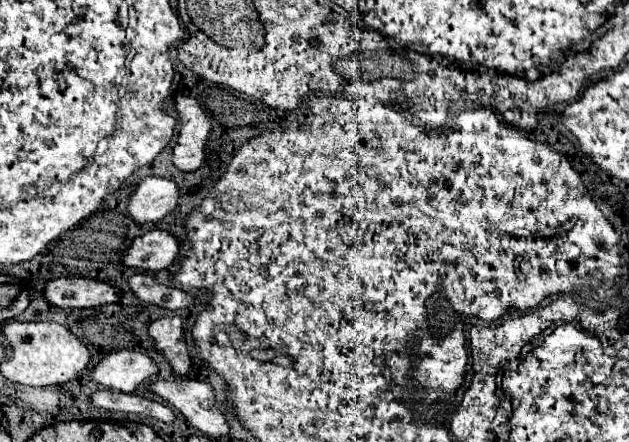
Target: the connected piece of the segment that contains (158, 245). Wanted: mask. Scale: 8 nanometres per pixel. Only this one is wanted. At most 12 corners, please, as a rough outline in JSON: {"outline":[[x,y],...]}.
{"outline":[[165,230],[133,240],[123,264],[149,272],[169,268],[181,242]]}

